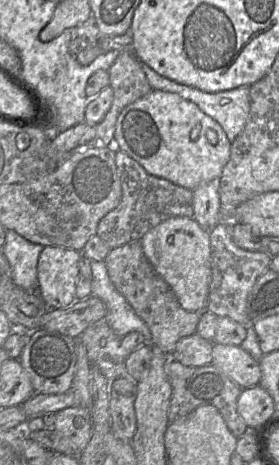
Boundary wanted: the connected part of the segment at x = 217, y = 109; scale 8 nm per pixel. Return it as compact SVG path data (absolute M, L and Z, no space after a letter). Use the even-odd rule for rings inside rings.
M142 64L142 69L152 89L175 93L197 104L221 125L231 143L243 131L250 112L250 86L207 93L161 76L148 65Z

